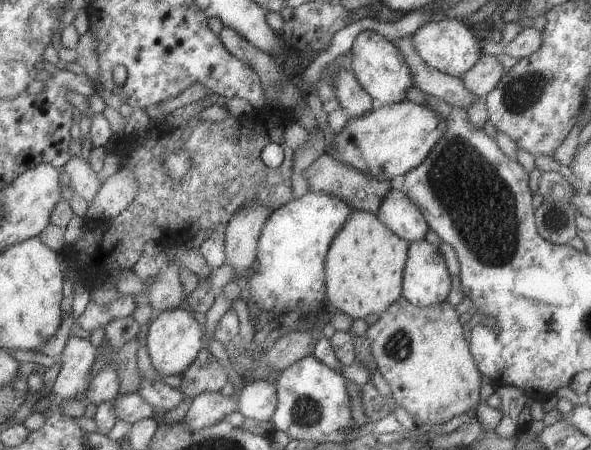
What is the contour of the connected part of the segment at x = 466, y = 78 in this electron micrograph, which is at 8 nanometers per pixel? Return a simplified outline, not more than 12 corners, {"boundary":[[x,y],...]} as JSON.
{"boundary":[[480,56],[458,79],[484,97],[503,73],[496,56]]}

